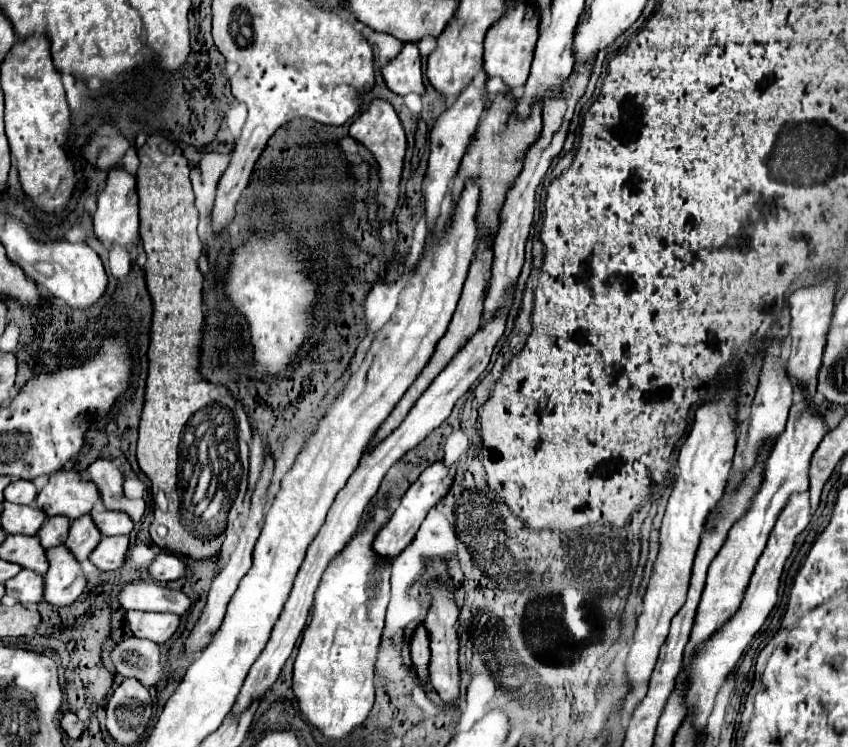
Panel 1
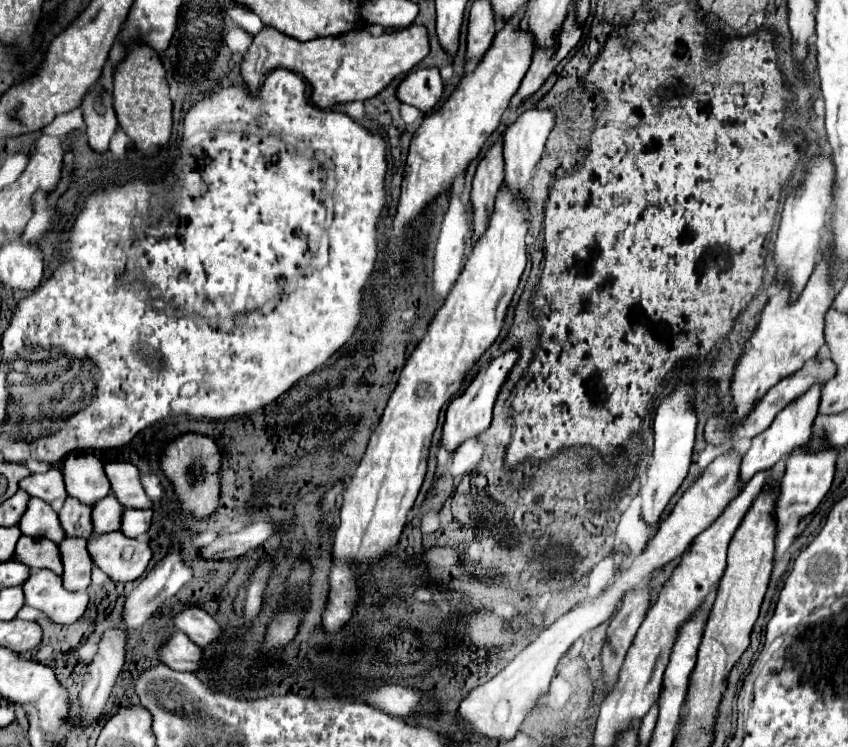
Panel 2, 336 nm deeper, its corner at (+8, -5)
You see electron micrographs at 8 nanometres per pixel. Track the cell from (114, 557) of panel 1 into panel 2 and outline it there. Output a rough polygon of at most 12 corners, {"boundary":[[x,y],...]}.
{"boundary":[[122,532],[92,536],[88,554],[114,582],[138,580],[148,544]]}

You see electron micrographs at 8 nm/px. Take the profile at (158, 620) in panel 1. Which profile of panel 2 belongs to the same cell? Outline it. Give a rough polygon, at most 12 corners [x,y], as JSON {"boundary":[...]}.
{"boundary":[[174,632],[156,650],[162,664],[194,672],[202,650],[182,632]]}

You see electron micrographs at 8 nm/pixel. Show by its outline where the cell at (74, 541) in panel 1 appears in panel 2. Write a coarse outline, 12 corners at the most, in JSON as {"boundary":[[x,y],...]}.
{"boundary":[[116,496],[92,506],[94,534],[118,530],[124,506]]}

